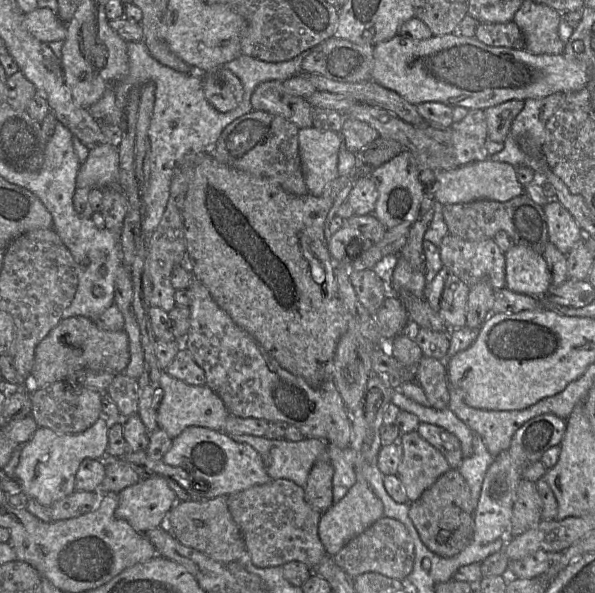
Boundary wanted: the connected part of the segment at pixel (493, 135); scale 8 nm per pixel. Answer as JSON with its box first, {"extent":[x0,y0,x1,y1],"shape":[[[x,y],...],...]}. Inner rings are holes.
{"extent":[484,100,524,143],"shape":[[[508,100],[501,104],[484,109],[488,139],[504,143],[515,117],[524,107],[524,100]]]}

